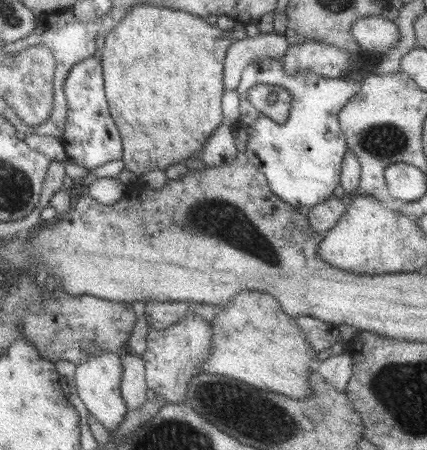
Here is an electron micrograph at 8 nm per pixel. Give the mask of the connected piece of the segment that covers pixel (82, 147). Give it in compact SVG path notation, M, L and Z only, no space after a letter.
M91 55L76 62L66 74L63 90L67 114L61 140L68 161L93 170L109 160L119 160L122 142L105 99L100 60Z

